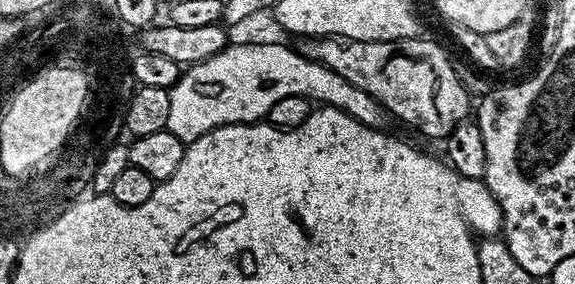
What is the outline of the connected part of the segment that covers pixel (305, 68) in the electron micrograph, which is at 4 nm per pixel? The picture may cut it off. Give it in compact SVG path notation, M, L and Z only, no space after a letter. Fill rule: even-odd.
M277 42L226 45L215 56L188 67L168 91L171 112L167 115L165 129L186 144L220 126L262 121L271 104L283 100L283 96L303 96L310 103L333 106L347 112L364 126L377 128L382 125L383 111L374 98L367 96L367 92L355 88L355 84L347 84L339 72L331 72L331 68L307 60L292 45L280 46Z

